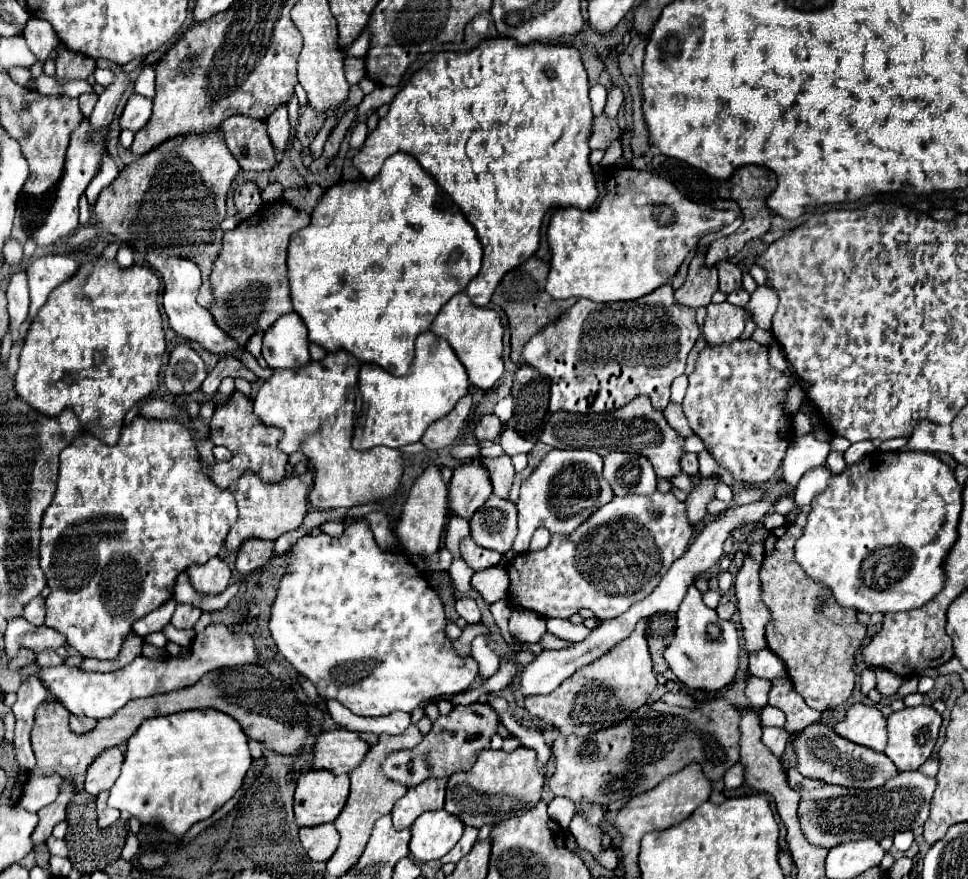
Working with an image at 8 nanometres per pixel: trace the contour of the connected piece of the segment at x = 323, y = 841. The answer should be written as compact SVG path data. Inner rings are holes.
M332 823L300 829L300 843L312 861L326 863L334 855L338 841L340 841L340 835Z

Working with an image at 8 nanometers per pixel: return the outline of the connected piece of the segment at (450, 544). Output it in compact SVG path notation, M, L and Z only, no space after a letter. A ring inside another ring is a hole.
M452 515L450 523L448 523L448 529L446 529L446 547L456 555L460 539L464 539L468 535L470 535L468 521L462 519L462 517L458 517L458 515Z

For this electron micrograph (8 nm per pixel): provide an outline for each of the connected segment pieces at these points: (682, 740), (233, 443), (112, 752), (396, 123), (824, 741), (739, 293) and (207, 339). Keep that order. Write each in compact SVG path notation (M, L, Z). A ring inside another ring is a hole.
M716 699L698 709L672 707L668 703L646 703L626 721L590 735L560 735L552 753L556 757L556 773L548 787L554 795L574 803L614 803L618 797L634 797L654 789L668 775L678 773L688 763L698 761L704 773L718 781L740 759L740 711Z
M234 391L226 405L222 405L222 403L216 405L216 411L214 411L212 421L210 421L210 439L216 445L222 445L222 447L232 451L232 459L230 461L214 463L214 467L210 469L210 481L216 487L228 489L228 485L232 481L240 479L246 471L256 473L262 481L280 481L284 477L284 465L288 463L288 455L278 449L280 429L262 425L256 419L256 415L252 411L252 401L246 395ZM280 459L284 463L278 463ZM276 465L278 465L278 471L276 471Z
M118 747L106 749L86 771L84 789L90 795L98 795L102 791L108 791L114 785L114 779L120 775L124 755Z
M500 37L500 39L486 39L482 41L474 51L468 53L438 53L432 61L428 61L418 73L412 75L412 79L406 83L406 87L396 95L396 99L390 105L390 111L384 119L380 119L378 127L366 137L362 149L358 151L358 155L354 157L354 165L356 169L366 177L372 179L376 177L376 173L380 173L384 161L398 153L410 153L414 155L420 165L424 167L426 173L430 173L438 185L452 197L452 201L462 209L464 217L468 219L468 223L476 229L478 239L484 247L484 259L482 259L482 269L476 275L476 279L472 279L472 283L468 283L466 293L472 299L472 303L476 303L478 307L484 307L490 303L490 297L496 289L496 285L500 283L500 279L516 269L518 265L522 265L526 259L530 259L540 245L540 225L542 225L542 217L550 207L578 207L578 209L590 209L594 207L596 199L598 199L598 189L596 189L596 179L590 167L590 147L588 147L588 135L592 135L592 107L590 107L590 97L588 97L590 85L588 85L588 75L584 71L580 53L570 47L570 45L540 45L540 43L530 43L530 47L518 45L514 39L508 37Z
M814 723L814 725L806 727L802 731L802 735L794 741L794 749L798 755L798 765L796 765L798 771L806 777L816 777L830 785L870 791L870 789L882 787L888 779L898 775L896 765L884 753L856 745L856 743L840 737L834 729L830 729L824 723Z
M736 289L736 291L732 291L732 293L728 295L728 303L738 305L738 307L746 307L748 299L750 299L750 293L748 293L746 289Z
M150 253L148 255L148 263L150 267L162 275L162 281L164 281L164 311L168 315L168 321L170 321L170 327L190 339L190 341L198 341L202 347L206 347L208 351L212 353L232 353L236 351L240 345L236 339L232 339L230 335L226 335L216 323L214 323L214 317L198 307L196 303L196 289L200 289L202 285L202 277L200 277L200 269L194 261L190 259L184 259L184 257L164 257L164 255L156 255L156 253Z

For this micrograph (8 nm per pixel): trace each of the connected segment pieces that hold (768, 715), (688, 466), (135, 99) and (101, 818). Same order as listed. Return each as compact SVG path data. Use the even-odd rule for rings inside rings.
M766 705L762 709L760 719L762 719L764 727L780 727L780 729L784 729L784 723L786 723L784 713L780 709L776 709L776 707L770 707L770 705Z
M684 453L680 459L680 467L684 473L688 475L696 475L698 473L698 459L694 453Z
M132 95L124 107L124 113L120 117L120 129L140 131L152 115L152 101L148 101L142 95Z
M104 805L104 809L98 809L98 823L100 827L108 827L110 823L116 823L120 819L120 811Z

